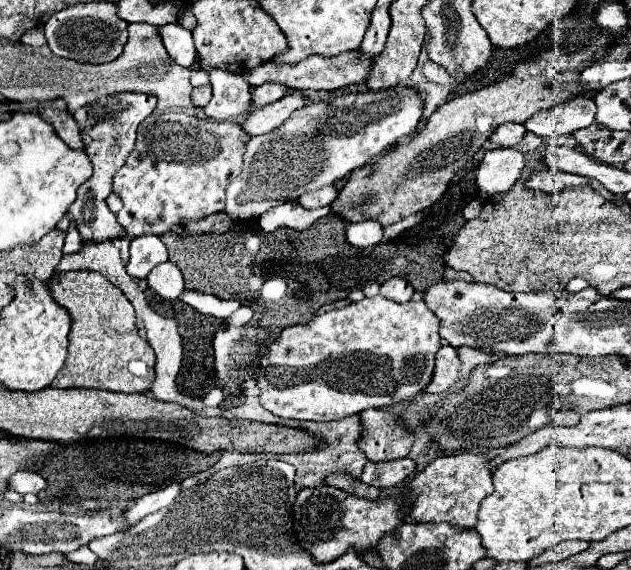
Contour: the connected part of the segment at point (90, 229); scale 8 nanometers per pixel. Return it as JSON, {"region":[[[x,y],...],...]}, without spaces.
{"region":[[[120,93],[112,97],[102,97],[96,103],[90,103],[82,109],[78,109],[72,117],[80,125],[82,139],[86,145],[86,153],[92,161],[92,177],[80,185],[78,199],[68,209],[68,217],[76,221],[78,231],[84,241],[110,241],[116,237],[122,237],[126,231],[116,221],[116,215],[110,213],[106,205],[106,197],[112,193],[112,179],[116,169],[120,169],[126,161],[126,157],[134,149],[136,141],[136,127],[152,115],[156,107],[156,97],[144,95],[144,93]]]}

